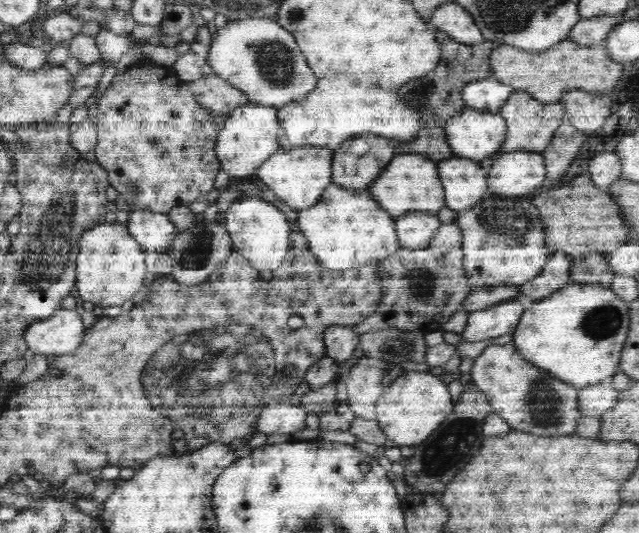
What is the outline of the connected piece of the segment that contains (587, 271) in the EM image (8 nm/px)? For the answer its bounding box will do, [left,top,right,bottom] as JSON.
[569,255,614,288]

